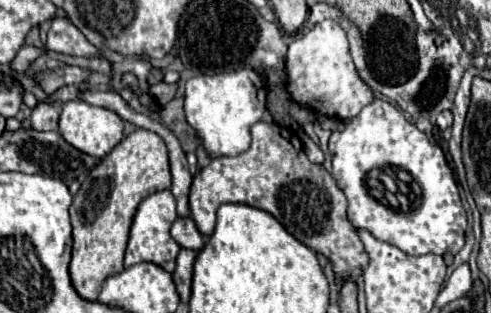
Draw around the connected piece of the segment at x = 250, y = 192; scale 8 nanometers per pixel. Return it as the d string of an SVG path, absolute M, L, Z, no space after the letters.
M258 121L252 127L248 151L234 157L216 157L194 175L190 213L202 235L212 235L216 209L222 203L246 203L272 213L290 235L332 261L338 283L368 263L362 241L354 225L346 219L344 193L322 165L308 161L298 135L286 127Z

